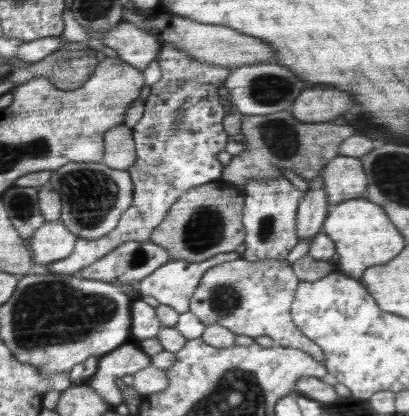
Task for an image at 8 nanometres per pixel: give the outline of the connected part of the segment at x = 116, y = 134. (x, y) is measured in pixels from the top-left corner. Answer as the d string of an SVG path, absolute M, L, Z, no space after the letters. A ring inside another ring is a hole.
M124 123L105 131L103 142L104 154L101 162L110 169L127 171L137 161L132 129Z

